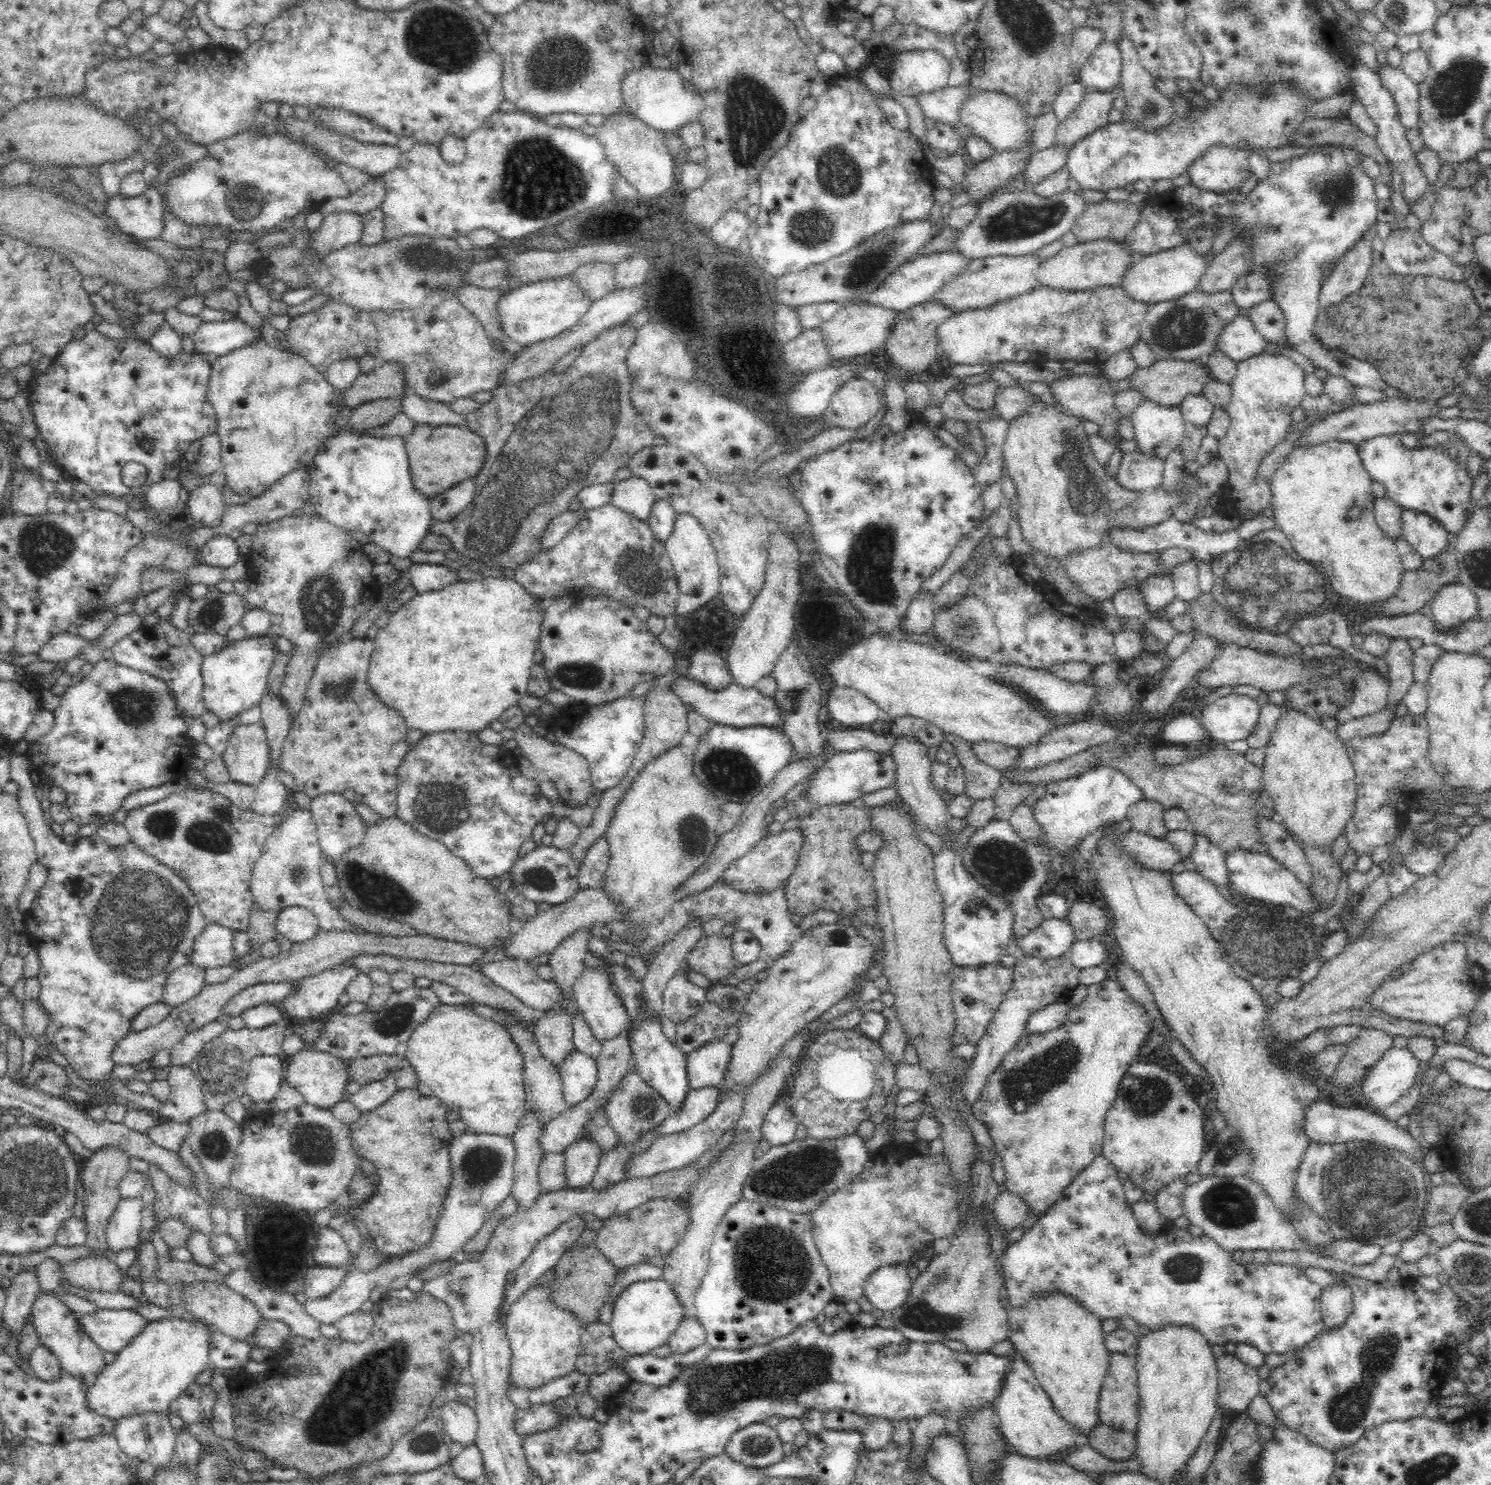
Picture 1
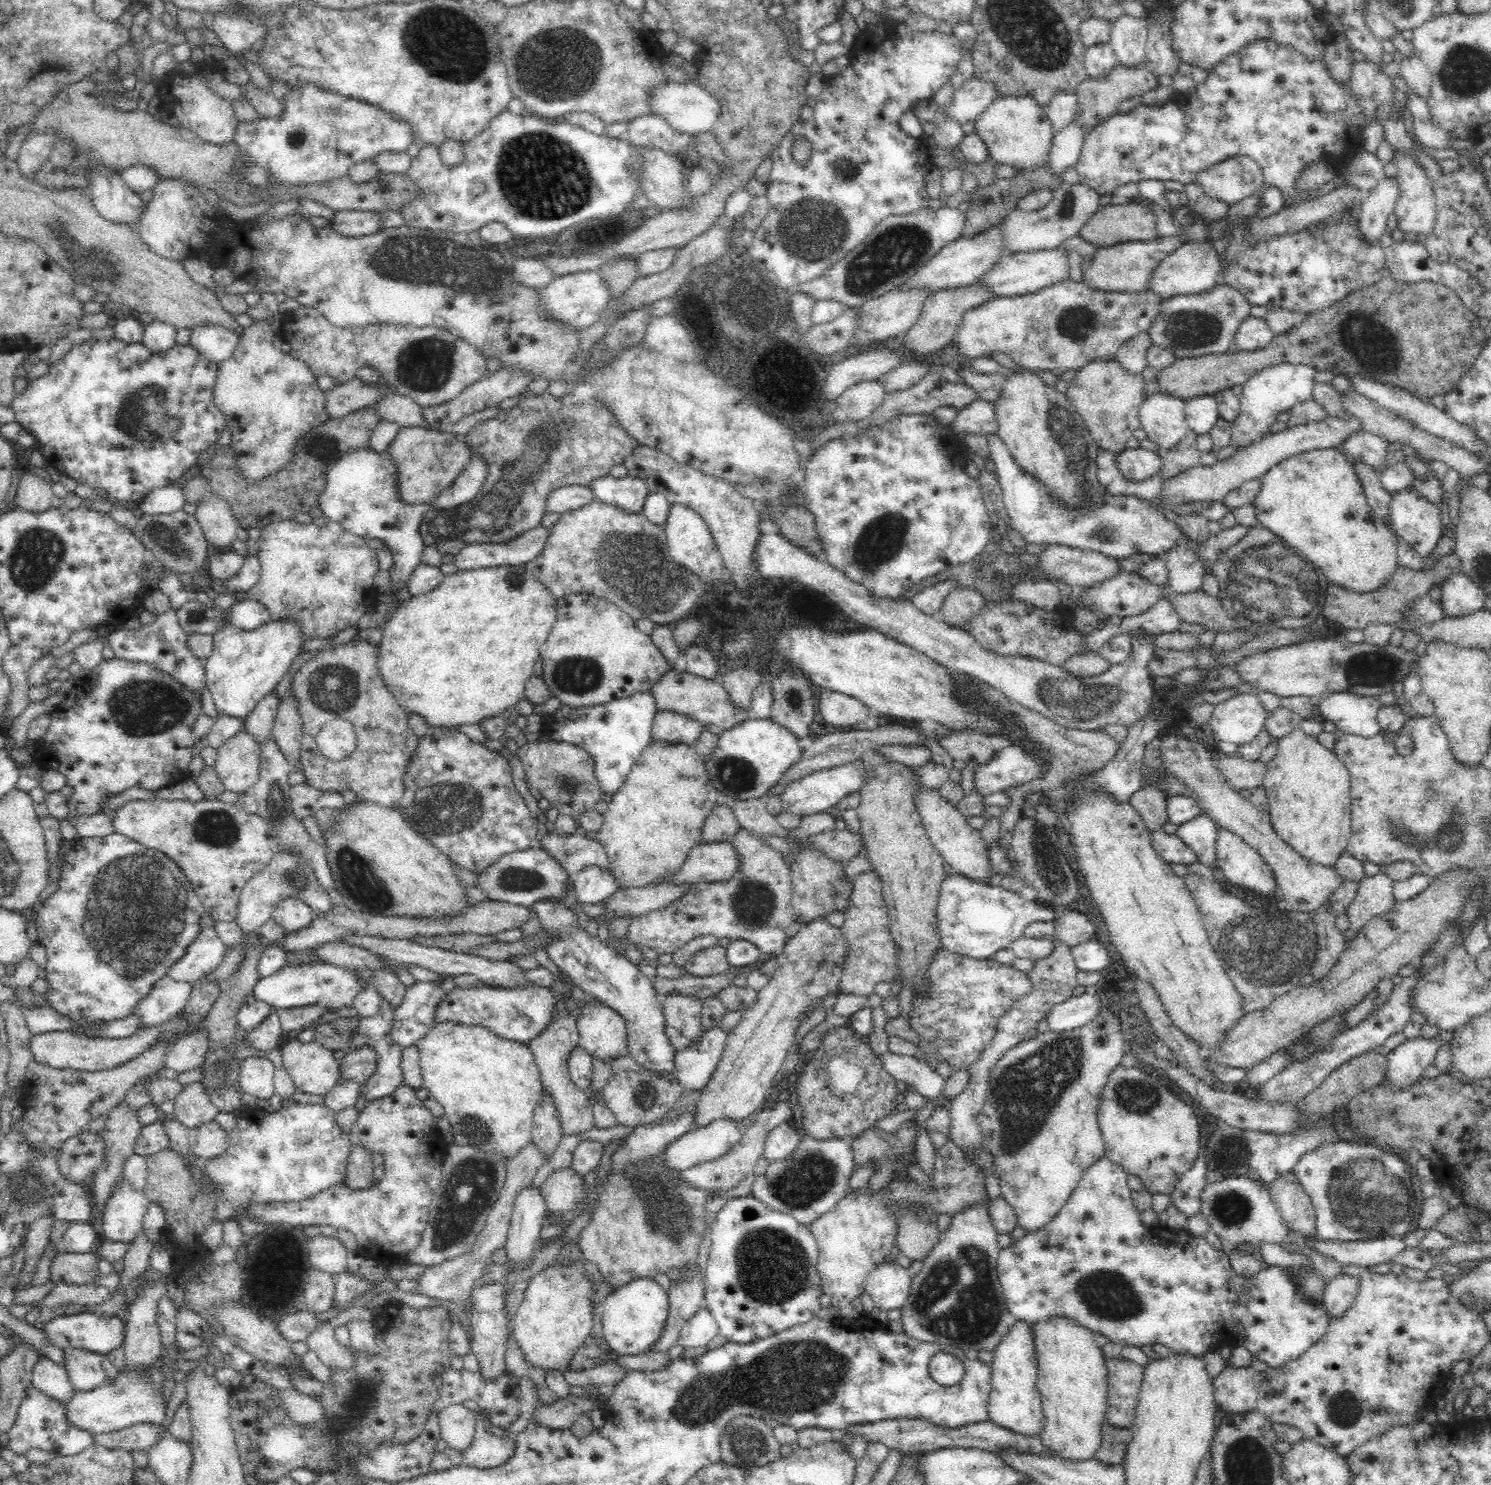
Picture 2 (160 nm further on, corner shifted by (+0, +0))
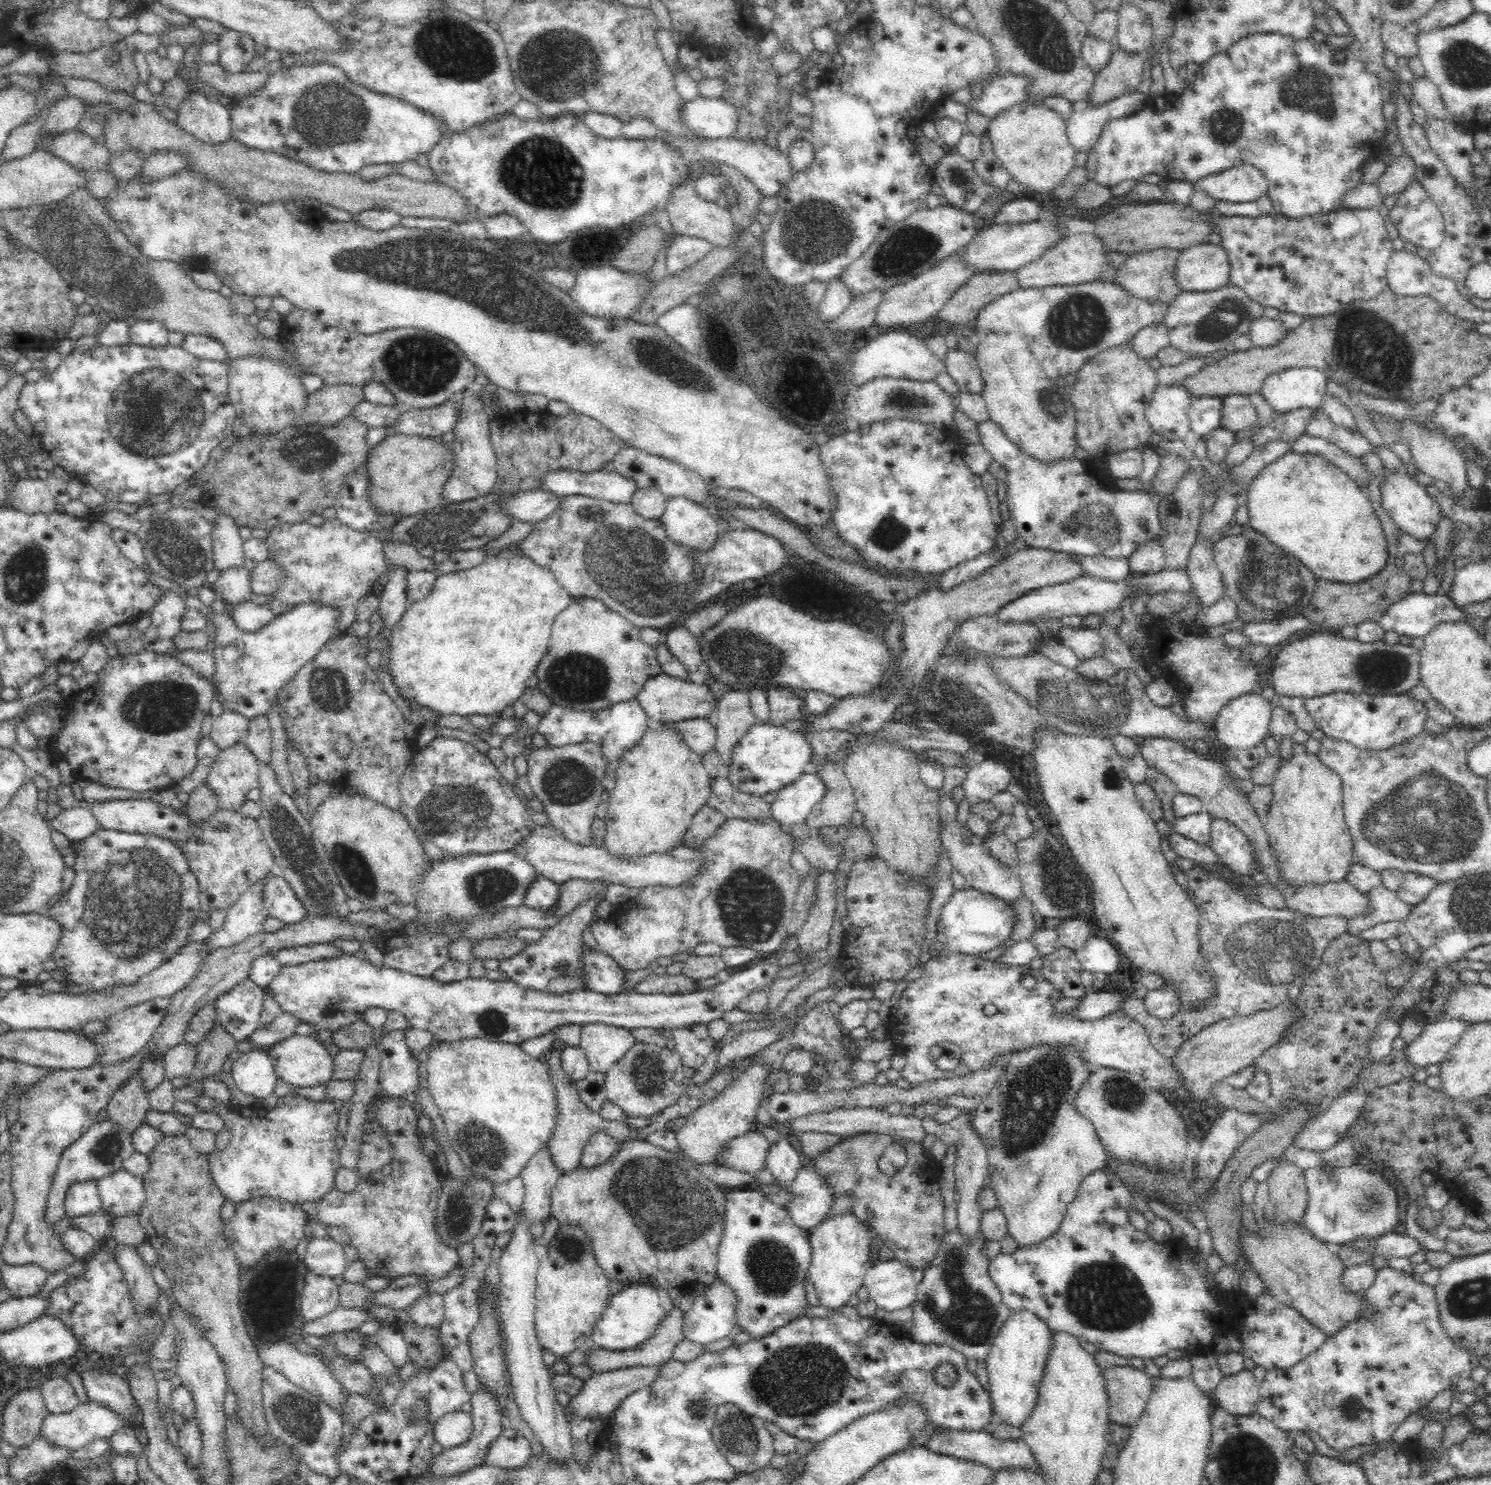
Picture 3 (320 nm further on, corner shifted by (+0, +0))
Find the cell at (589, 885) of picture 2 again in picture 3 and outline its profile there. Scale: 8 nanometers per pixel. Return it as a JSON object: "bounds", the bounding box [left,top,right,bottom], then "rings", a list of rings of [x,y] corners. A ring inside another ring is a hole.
{"bounds":[498,898,602,995],"rings":[[[602,898],[588,899],[577,906],[570,914],[562,917],[558,924],[544,930],[538,942],[524,947],[522,952],[514,956],[500,959],[498,968],[506,974],[506,979],[516,982],[522,989],[536,989],[540,992],[564,995],[587,988],[584,982],[584,947],[582,941],[586,935],[588,922],[593,920],[596,909]]]}

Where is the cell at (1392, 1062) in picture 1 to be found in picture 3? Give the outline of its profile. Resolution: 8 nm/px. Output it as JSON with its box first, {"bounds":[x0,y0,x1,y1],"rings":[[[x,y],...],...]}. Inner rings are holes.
{"bounds":[1404,1016,1472,1069],"rings":[[[1442,1016],[1439,1020],[1426,1023],[1416,1040],[1408,1044],[1408,1056],[1404,1060],[1420,1069],[1439,1065],[1470,1026],[1472,1023],[1460,1018],[1446,1019]]]}

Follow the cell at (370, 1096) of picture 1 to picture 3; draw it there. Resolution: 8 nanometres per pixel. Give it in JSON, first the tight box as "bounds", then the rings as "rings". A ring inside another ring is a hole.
{"bounds":[375,1028,423,1097],"rings":[[[382,1028],[375,1030],[375,1040],[380,1041],[382,1064],[380,1068],[380,1087],[391,1097],[403,1097],[415,1093],[423,1085],[421,1074],[423,1063],[412,1055],[405,1040],[404,1031],[390,1032],[378,1038]]]}

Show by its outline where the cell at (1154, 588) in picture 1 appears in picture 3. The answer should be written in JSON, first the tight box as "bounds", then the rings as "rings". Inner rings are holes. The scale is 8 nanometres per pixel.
{"bounds":[1129,537,1165,574],"rings":[[[1161,537],[1151,538],[1148,543],[1142,544],[1129,556],[1131,573],[1150,574],[1160,572],[1165,568],[1164,547]]]}

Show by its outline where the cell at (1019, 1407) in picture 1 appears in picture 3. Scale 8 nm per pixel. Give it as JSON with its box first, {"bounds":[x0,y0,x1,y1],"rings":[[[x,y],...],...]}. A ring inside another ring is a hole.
{"bounds":[984,1308,1053,1427],"rings":[[[1025,1308],[1011,1312],[1004,1326],[1000,1328],[984,1359],[991,1406],[997,1414],[997,1420],[1019,1427],[1034,1410],[1039,1384],[1052,1346],[1052,1335],[1053,1331],[1044,1320]]]}

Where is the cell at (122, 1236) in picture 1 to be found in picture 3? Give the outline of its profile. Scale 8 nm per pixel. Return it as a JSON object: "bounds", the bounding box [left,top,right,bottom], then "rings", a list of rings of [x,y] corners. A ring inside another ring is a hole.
{"bounds":[96,1169,146,1219],"rings":[[[121,1169],[96,1181],[101,1205],[110,1219],[140,1212],[140,1206],[146,1198],[142,1178]]]}

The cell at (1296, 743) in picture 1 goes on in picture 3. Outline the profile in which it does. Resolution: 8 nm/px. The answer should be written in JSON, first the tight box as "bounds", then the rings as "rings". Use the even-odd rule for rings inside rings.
{"bounds":[1264,743,1353,891],"rings":[[[1304,743],[1295,744],[1292,758],[1282,760],[1271,787],[1273,799],[1269,816],[1264,822],[1264,829],[1268,835],[1268,847],[1276,859],[1274,863],[1282,877],[1282,883],[1288,885],[1292,891],[1297,891],[1306,885],[1346,881],[1346,875],[1353,863],[1353,842],[1344,817],[1343,786],[1340,776],[1332,769],[1324,767],[1318,755],[1306,753]]]}

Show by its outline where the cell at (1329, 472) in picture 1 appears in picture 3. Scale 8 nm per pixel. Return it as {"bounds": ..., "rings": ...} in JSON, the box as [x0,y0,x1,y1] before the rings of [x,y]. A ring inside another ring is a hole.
{"bounds":[1244,453,1386,583],"rings":[[[1285,453],[1248,482],[1244,496],[1251,528],[1292,556],[1316,579],[1360,583],[1386,565],[1386,538],[1367,492],[1321,456]]]}

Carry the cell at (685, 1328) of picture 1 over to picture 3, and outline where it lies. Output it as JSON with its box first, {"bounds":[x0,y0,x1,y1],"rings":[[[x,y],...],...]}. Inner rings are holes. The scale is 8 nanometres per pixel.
{"bounds":[683,1278,738,1345],"rings":[[[717,1278],[704,1287],[703,1293],[696,1296],[690,1310],[683,1316],[683,1335],[686,1339],[701,1345],[707,1345],[728,1336],[737,1326],[736,1306],[738,1301],[733,1288]]]}

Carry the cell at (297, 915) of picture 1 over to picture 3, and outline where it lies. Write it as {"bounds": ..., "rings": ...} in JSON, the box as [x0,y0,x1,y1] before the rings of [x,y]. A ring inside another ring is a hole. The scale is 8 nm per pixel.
{"bounds":[259,872,306,925],"rings":[[[268,872],[259,882],[262,883],[262,905],[270,916],[281,920],[284,925],[300,922],[306,916],[306,909],[302,908],[284,877]]]}

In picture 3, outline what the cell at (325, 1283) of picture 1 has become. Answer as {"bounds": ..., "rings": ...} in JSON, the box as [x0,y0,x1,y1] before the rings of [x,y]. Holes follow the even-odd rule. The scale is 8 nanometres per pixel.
{"bounds":[301,1271,340,1322],"rings":[[[307,1271],[304,1276],[301,1315],[303,1322],[332,1312],[340,1305],[338,1286],[330,1277]]]}

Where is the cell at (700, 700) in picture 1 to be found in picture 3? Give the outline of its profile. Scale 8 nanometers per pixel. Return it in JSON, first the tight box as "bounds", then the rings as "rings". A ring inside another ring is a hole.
{"bounds":[634,674,714,723],"rings":[[[658,674],[650,678],[640,693],[634,698],[640,703],[640,707],[644,709],[646,716],[662,723],[677,723],[681,720],[691,718],[709,718],[714,720],[714,696],[710,692],[710,688],[706,684],[696,686],[690,682],[683,682],[676,678],[671,678],[666,674]]]}

